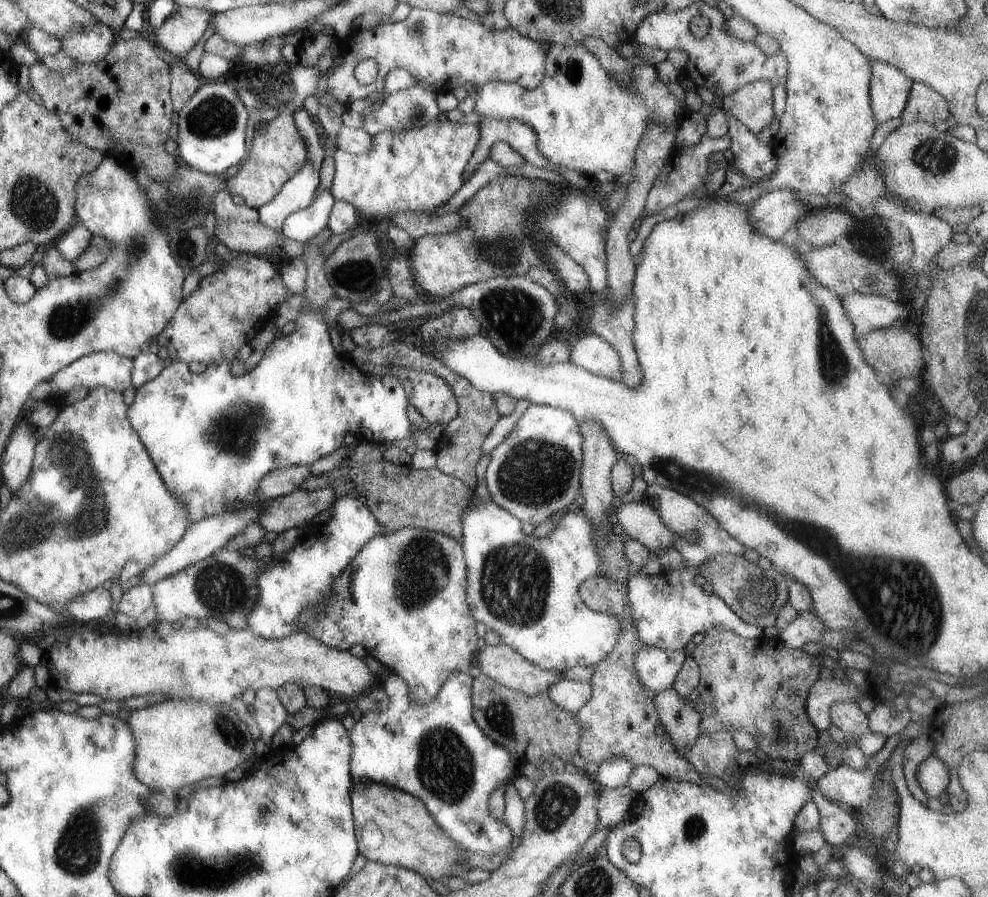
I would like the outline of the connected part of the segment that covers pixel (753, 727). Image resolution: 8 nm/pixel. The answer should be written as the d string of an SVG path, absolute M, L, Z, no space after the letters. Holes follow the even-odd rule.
M716 626L704 634L704 640L694 648L690 656L696 660L700 670L697 686L700 698L694 706L702 716L699 725L701 734L713 734L718 730L744 730L754 738L759 754L762 750L770 758L780 758L783 761L798 762L804 754L815 750L819 744L819 731L806 716L806 700L808 692L819 680L821 668L829 664L822 653L810 656L801 648L785 646L778 637L744 639L732 634L730 630ZM706 702L712 704L712 714L704 713L703 707Z

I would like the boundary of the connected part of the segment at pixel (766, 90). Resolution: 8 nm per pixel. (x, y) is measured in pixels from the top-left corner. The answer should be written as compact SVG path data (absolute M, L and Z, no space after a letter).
M770 80L744 84L736 92L726 94L724 100L723 110L732 114L736 121L742 122L756 136L774 118L773 87Z

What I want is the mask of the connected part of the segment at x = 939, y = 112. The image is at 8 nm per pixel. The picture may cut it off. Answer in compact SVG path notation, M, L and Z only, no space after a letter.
M921 83L911 87L905 111L901 113L902 123L924 122L934 126L943 126L951 116L946 100L932 88Z

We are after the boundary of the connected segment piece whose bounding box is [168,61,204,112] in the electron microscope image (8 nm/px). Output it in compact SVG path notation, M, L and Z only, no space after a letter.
M185 61L170 65L171 92L174 111L179 112L188 100L202 88L204 81L194 74Z

